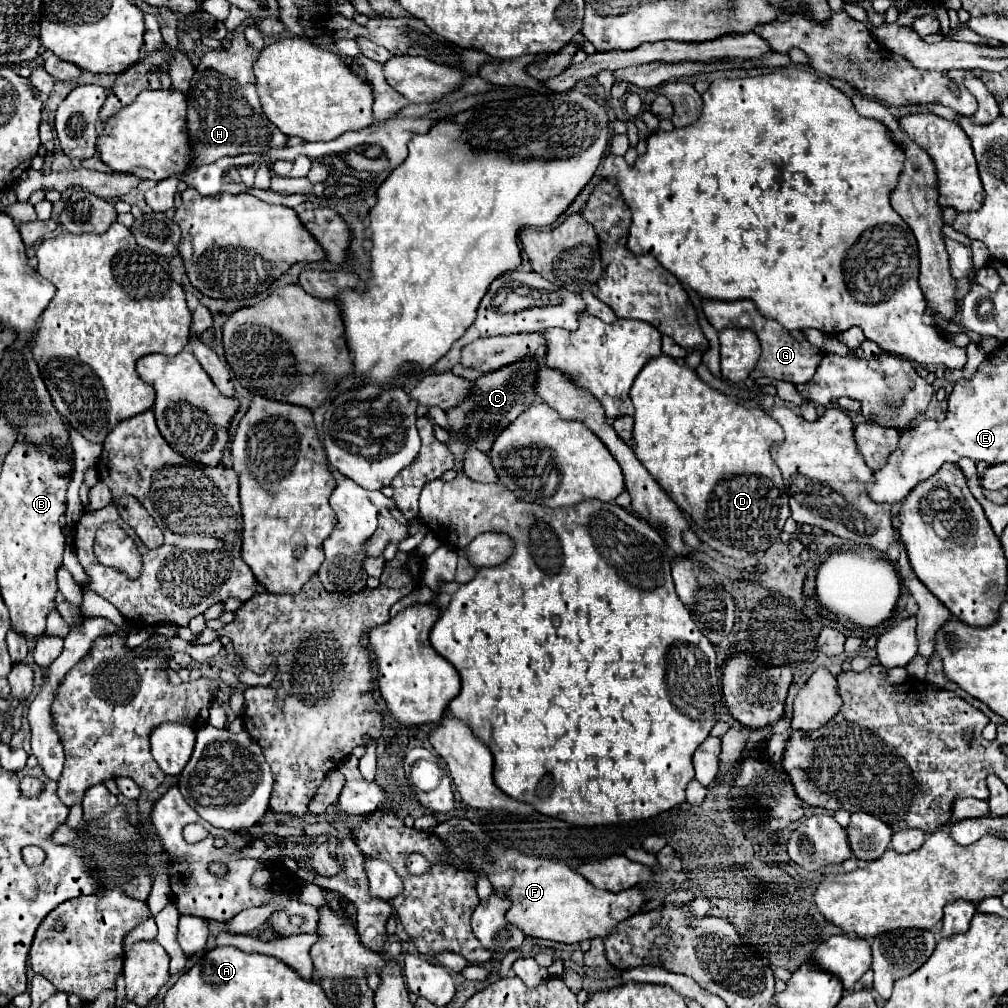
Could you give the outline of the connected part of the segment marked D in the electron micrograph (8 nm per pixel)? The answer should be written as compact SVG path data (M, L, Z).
M658 355L642 367L636 377L630 397L634 403L634 443L636 457L660 483L666 495L688 513L694 523L716 537L718 541L744 549L748 553L762 553L770 543L778 541L784 521L790 517L788 495L782 483L778 465L772 459L772 447L782 443L782 427L762 409L740 407L736 397L726 397L706 385L694 369L680 365L668 355Z

